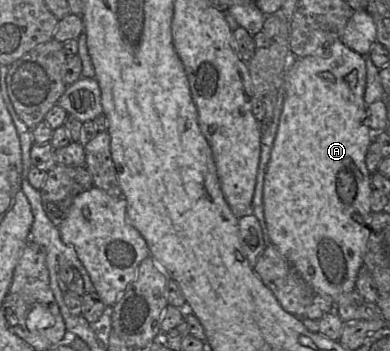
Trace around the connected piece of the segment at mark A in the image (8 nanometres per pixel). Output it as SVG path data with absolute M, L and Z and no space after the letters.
M340 39L333 42L326 53L321 56L298 58L284 76L282 110L263 181L263 213L271 244L295 268L315 294L327 294L331 296L335 301L335 305L336 299L340 295L347 294L355 289L356 277L363 265L363 256L370 232L370 214L372 213L370 200L373 187L370 179L371 173L365 165L365 155L368 145L372 141L372 133L370 128L364 124L366 116L366 104L364 102L365 84L366 66L364 56L348 48Z

